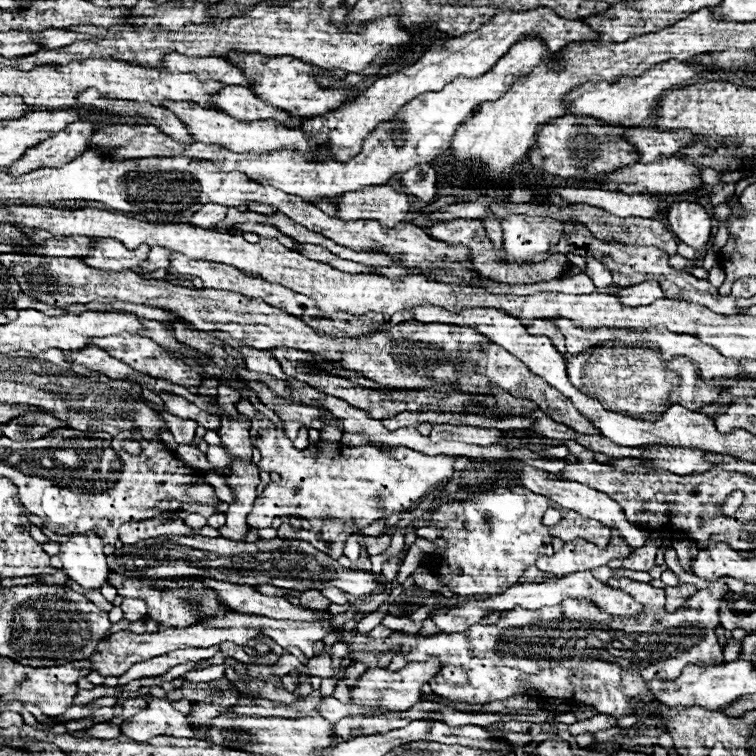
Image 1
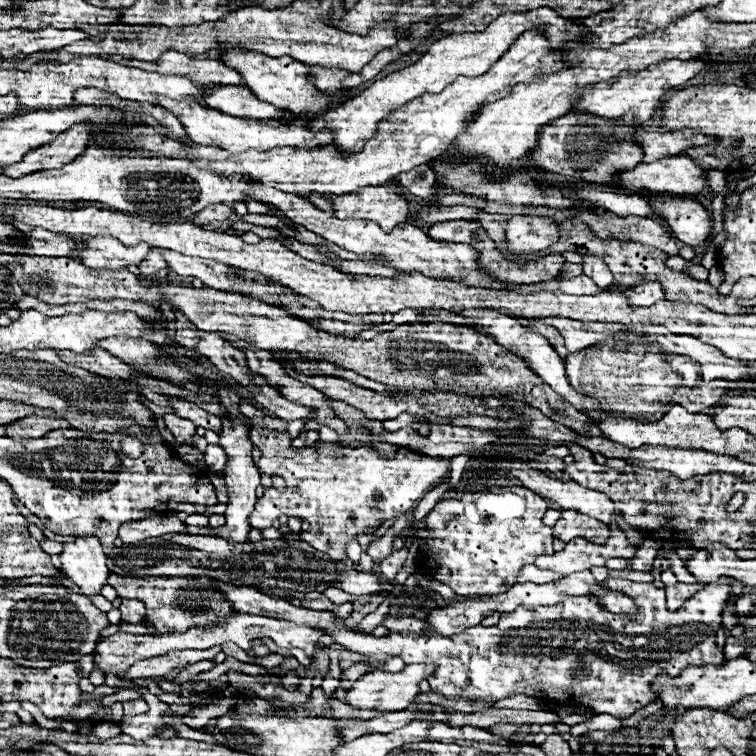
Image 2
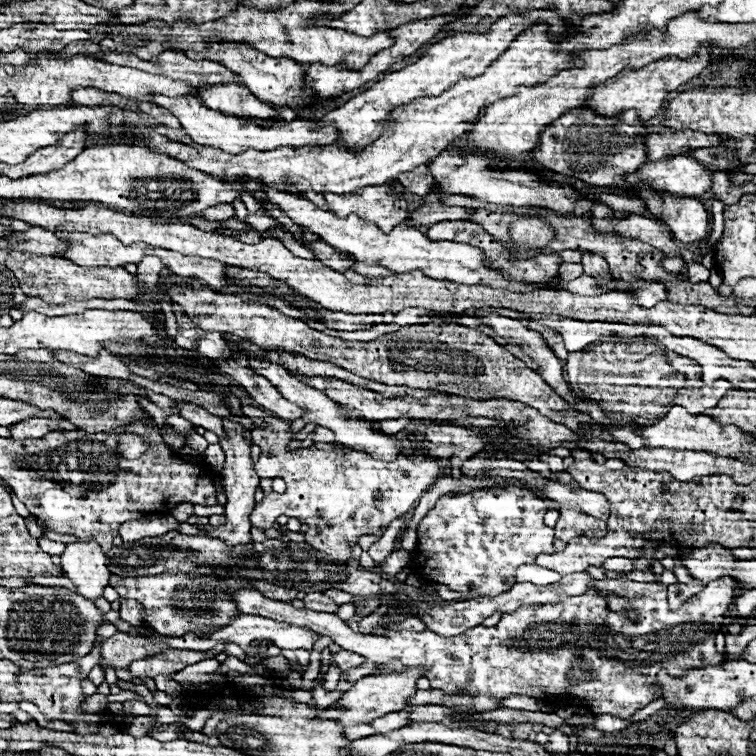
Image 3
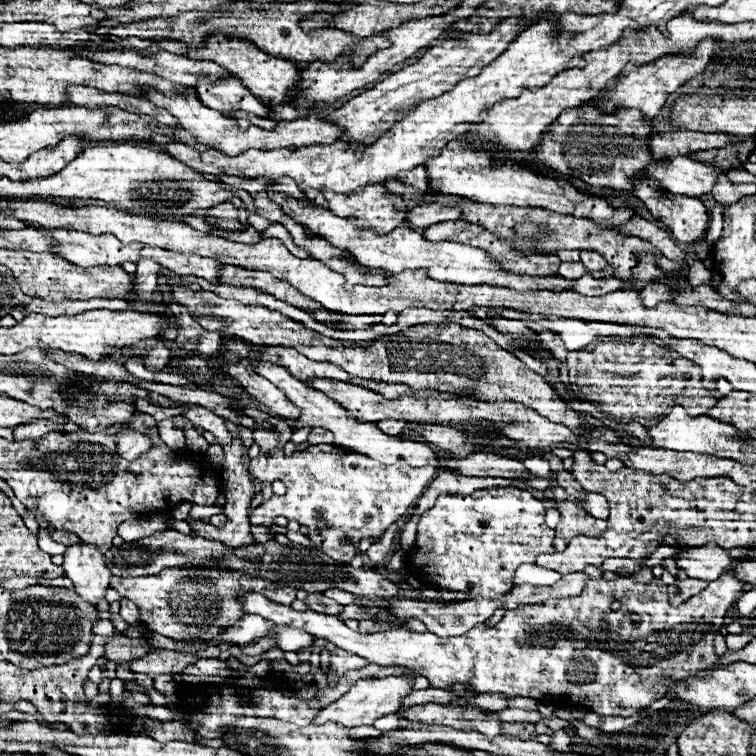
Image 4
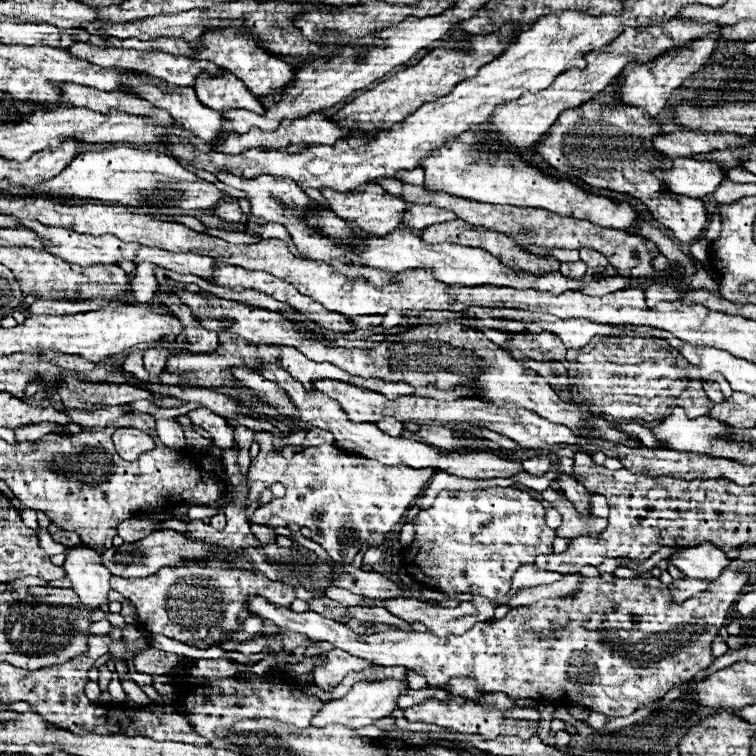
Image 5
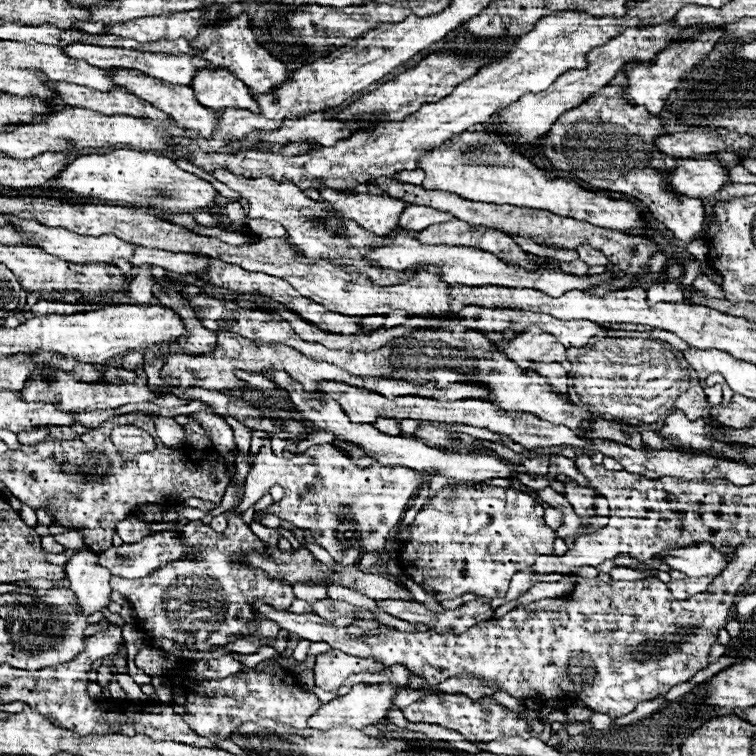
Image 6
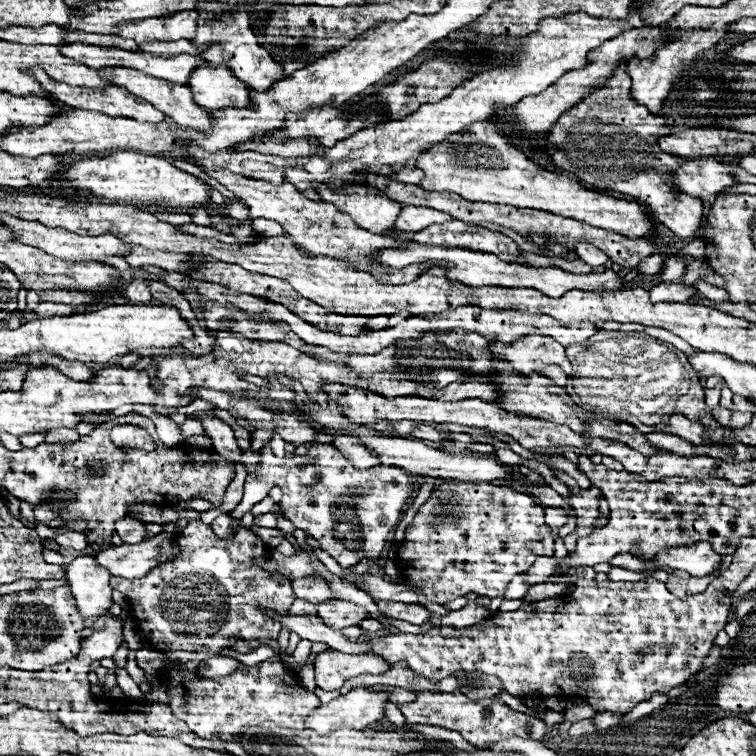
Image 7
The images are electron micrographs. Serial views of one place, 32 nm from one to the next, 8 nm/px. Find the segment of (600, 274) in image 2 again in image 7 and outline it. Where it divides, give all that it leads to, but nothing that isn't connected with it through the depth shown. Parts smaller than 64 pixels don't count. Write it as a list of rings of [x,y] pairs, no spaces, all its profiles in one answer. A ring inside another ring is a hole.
[[[580,242],[576,244],[576,254],[580,260],[584,260],[586,264],[590,266],[602,266],[608,258],[604,256],[604,252],[600,252],[594,244],[588,244],[588,242]]]

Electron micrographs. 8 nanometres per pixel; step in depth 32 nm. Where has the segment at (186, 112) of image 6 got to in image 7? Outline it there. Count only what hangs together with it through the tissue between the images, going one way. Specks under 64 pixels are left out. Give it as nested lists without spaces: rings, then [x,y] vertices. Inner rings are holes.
[[[106,66],[106,68],[100,68],[98,72],[100,72],[100,76],[104,80],[110,80],[116,86],[124,86],[134,96],[140,96],[140,98],[148,100],[154,108],[158,108],[160,112],[164,112],[166,116],[170,116],[178,126],[194,128],[194,130],[200,130],[200,132],[208,132],[208,128],[210,128],[210,116],[208,116],[208,112],[204,108],[200,110],[200,106],[194,104],[194,98],[192,98],[192,92],[190,92],[188,86],[174,84],[174,82],[168,82],[168,80],[162,80],[162,78],[148,76],[148,74],[140,72],[140,70],[120,68],[120,66]]]

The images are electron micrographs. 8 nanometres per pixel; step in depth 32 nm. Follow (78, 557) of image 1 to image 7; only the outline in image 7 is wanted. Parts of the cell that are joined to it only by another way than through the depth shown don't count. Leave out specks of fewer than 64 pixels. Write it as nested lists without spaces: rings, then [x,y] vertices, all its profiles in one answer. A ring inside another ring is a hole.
[[[80,556],[68,566],[66,578],[68,578],[68,586],[72,588],[72,594],[76,598],[76,606],[78,606],[78,612],[82,618],[106,616],[106,612],[112,606],[112,588],[108,584],[110,572],[106,568],[100,568],[96,564],[96,560],[92,560],[92,556]]]

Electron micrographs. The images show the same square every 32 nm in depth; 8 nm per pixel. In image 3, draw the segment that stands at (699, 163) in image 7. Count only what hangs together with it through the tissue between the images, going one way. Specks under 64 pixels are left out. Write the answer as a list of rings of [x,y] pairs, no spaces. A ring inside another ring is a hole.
[[[674,156],[660,162],[648,162],[636,174],[626,176],[630,188],[650,184],[656,190],[664,190],[676,196],[702,196],[712,188],[714,170],[698,164],[690,156]]]

